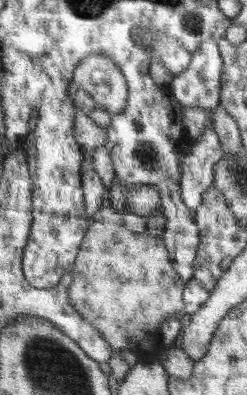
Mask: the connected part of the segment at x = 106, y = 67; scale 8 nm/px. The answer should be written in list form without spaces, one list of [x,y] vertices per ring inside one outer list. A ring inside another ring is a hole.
[[[92,54],[83,58],[74,70],[72,81],[69,86],[68,96],[75,97],[77,90],[85,90],[96,102],[96,108],[106,110],[113,116],[124,111],[128,99],[128,86],[124,74],[119,65],[107,54]]]

